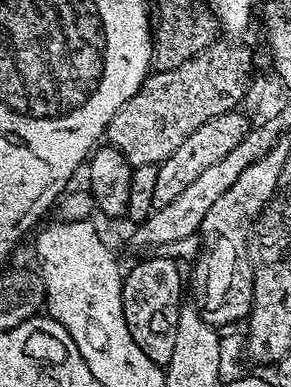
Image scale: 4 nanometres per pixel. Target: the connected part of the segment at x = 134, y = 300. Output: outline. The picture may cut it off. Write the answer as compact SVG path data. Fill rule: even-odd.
M149 256L149 261L140 261L132 270L123 274L122 311L126 319L126 327L130 327L130 335L134 343L151 359L155 365L167 367L174 353L174 343L182 333L182 316L180 317L180 269L181 266L170 258Z

